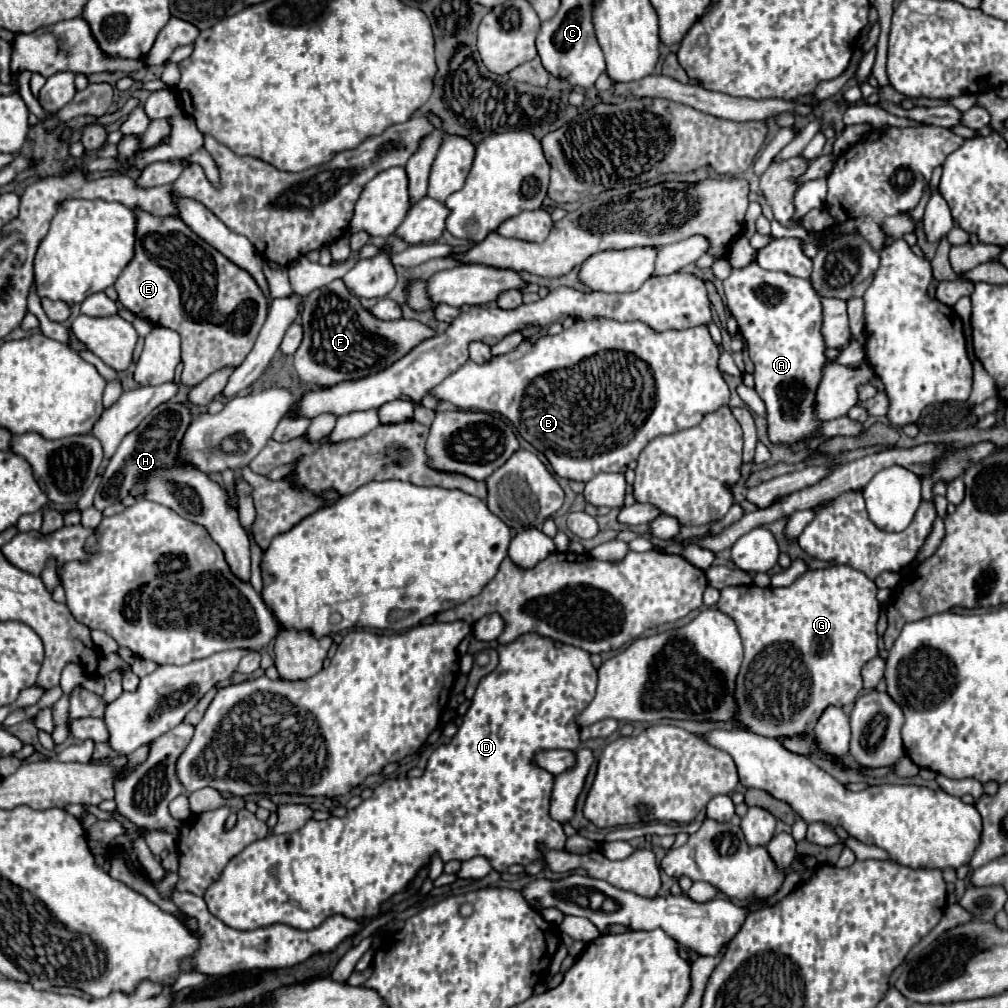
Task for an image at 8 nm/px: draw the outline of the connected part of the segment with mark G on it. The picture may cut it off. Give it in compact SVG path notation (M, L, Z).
M832 565L832 567L826 567L826 569L806 571L802 577L798 577L788 587L766 587L766 589L762 589L758 585L740 585L740 587L722 589L718 609L724 611L726 615L730 615L736 621L736 627L740 631L742 645L744 645L744 663L742 663L742 669L740 669L740 675L738 675L738 687L736 687L736 699L738 699L738 705L740 705L738 723L742 723L744 727L748 727L750 731L754 731L758 735L778 739L782 735L798 735L802 731L812 731L818 717L822 715L822 711L830 705L844 707L844 705L852 703L858 697L858 693L864 689L862 687L862 673L860 673L864 663L878 655L876 621L878 621L878 613L880 613L880 603L876 599L876 591L878 591L878 587L874 585L872 579L868 579L862 571L852 569L848 565Z

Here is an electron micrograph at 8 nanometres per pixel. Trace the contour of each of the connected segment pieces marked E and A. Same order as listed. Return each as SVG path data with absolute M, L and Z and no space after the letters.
M140 207L132 209L136 215L136 243L134 257L120 273L114 289L118 301L134 315L150 321L156 327L174 329L182 339L182 373L180 381L188 387L198 385L210 373L226 365L240 365L256 343L264 325L270 299L264 295L254 277L200 239L180 217L156 217Z
M756 261L742 269L732 269L730 277L724 279L724 293L728 311L736 317L738 329L748 341L750 359L754 363L754 389L766 405L768 439L774 445L786 445L792 453L798 453L820 437L818 429L824 423L816 415L816 389L828 365L828 347L822 335L822 299L810 279L800 279L786 271L766 271Z

